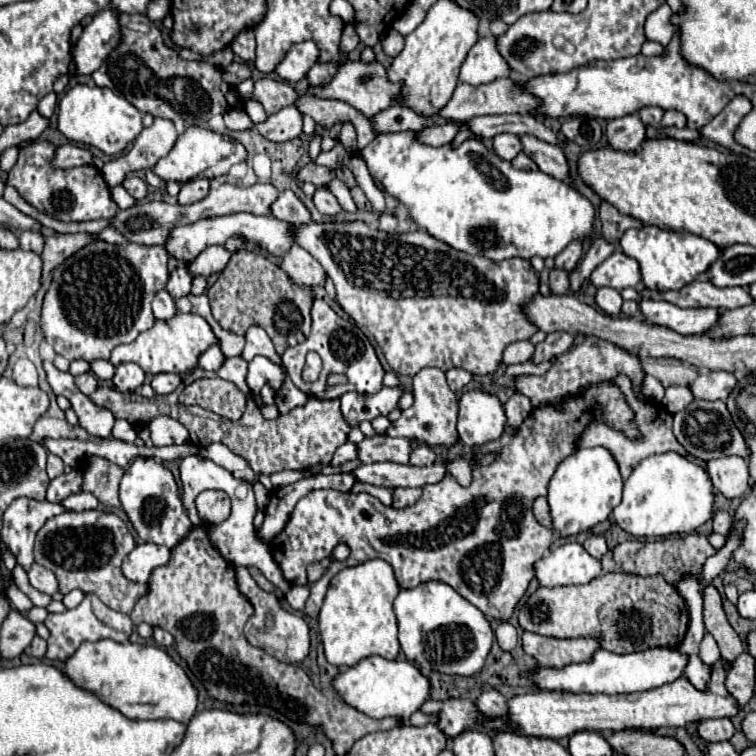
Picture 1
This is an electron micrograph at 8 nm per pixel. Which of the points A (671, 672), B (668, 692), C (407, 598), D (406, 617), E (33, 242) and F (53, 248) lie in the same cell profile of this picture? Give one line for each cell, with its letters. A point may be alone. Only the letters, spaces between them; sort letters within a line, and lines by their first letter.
A
B
C D
E
F

